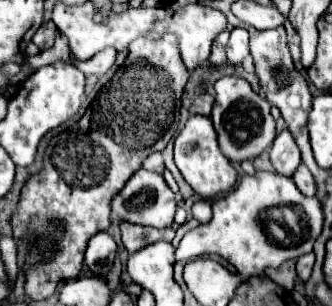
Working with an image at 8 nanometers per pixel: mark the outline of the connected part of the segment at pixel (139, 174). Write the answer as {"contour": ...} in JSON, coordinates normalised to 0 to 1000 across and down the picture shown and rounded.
{"contour":[[[416,552],[373,618],[337,650],[337,709],[349,722],[380,722],[398,735],[434,735],[464,748],[500,748],[524,729],[524,690],[530,690],[530,637],[500,605],[494,578],[440,552]]]}

